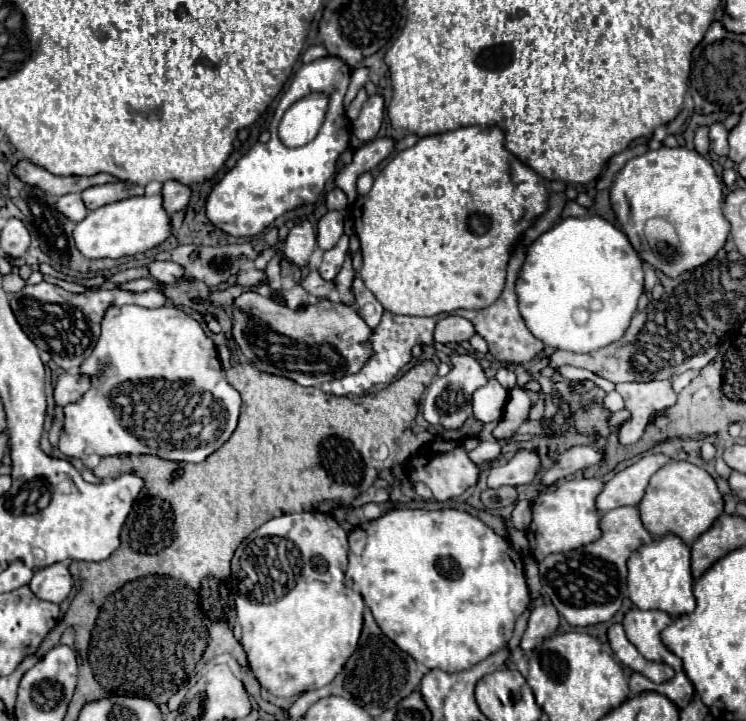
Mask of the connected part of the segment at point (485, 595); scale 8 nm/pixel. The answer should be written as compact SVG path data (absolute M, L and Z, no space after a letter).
M390 510L384 516L364 522L360 526L356 526L350 536L350 564L348 564L348 572L346 576L360 576L354 582L354 588L360 588L358 592L362 594L366 606L372 610L378 626L382 628L382 632L404 652L408 652L416 662L426 664L428 668L446 668L450 672L460 672L466 668L472 668L474 664L478 664L480 660L484 660L488 654L504 648L504 644L508 644L508 640L512 638L514 632L514 622L516 618L526 610L526 606L530 604L530 596L528 596L528 586L526 586L526 578L524 578L524 564L520 554L516 554L510 546L510 542L502 536L498 536L492 528L488 528L482 520L460 512L460 510Z

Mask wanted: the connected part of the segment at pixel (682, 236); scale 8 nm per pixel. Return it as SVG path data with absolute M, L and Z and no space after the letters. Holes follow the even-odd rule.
M662 146L628 160L610 188L610 200L622 230L630 238L632 246L636 246L642 260L670 278L712 260L730 232L730 224L722 214L722 184L712 164L696 150L688 150L684 146ZM650 218L664 218L676 228L678 248L672 248L670 252L656 252L650 248L644 236L644 220Z

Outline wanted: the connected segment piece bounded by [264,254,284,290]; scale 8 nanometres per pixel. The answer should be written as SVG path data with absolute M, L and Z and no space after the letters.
M276 254L276 256L268 262L268 266L266 266L266 270L264 270L264 274L266 274L266 278L270 280L270 284L272 284L274 290L280 288L280 262L282 262L282 258L284 258L284 254Z

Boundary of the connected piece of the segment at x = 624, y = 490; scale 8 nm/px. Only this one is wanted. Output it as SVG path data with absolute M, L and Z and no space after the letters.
M650 454L634 462L632 466L616 472L602 488L602 492L596 498L596 510L602 514L606 510L618 508L618 506L636 506L644 490L648 486L650 476L662 468L666 462L670 462L668 456L662 454Z

